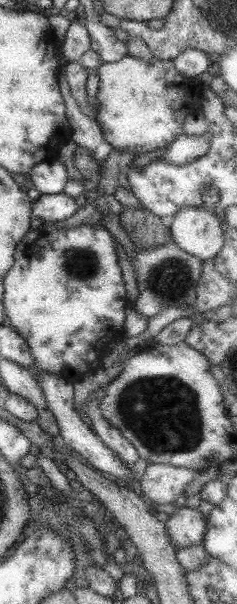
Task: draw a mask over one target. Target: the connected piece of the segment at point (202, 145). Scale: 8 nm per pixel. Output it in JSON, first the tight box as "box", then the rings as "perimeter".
{"box":[157,132,212,165],"perimeter":[[[205,132],[203,135],[194,136],[185,133],[178,135],[176,140],[157,157],[157,161],[167,161],[171,165],[189,165],[198,157],[208,152],[212,135]]]}

